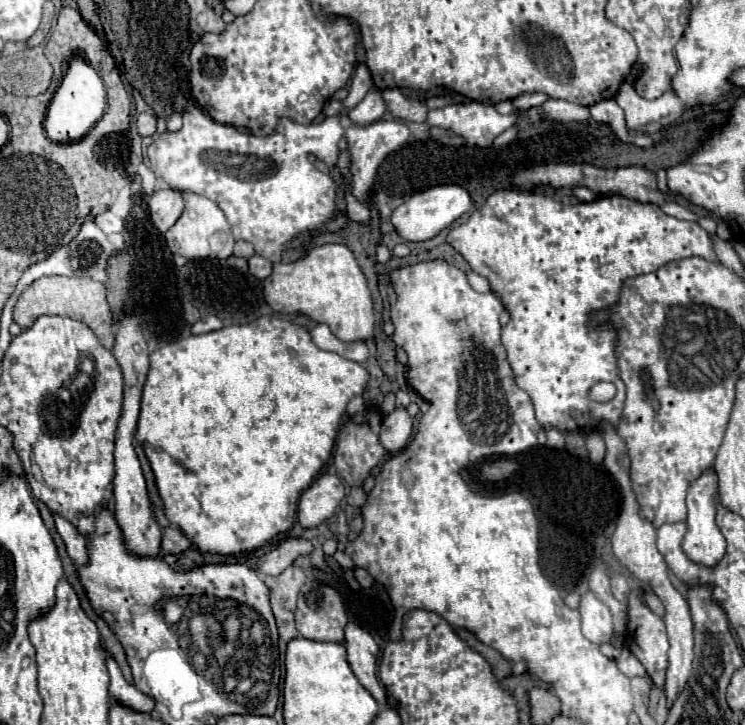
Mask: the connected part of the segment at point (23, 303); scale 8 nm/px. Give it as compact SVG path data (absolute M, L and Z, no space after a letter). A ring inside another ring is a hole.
M41 277L33 281L17 299L15 309L13 309L13 321L17 325L31 327L33 321L41 315L63 315L63 317L73 317L77 321L83 321L91 327L91 331L99 337L99 341L111 349L115 341L115 315L107 303L107 291L103 283L93 281L91 277Z

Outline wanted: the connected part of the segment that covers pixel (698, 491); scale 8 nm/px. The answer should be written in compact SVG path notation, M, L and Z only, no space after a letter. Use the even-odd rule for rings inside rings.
M707 469L695 483L691 483L687 491L687 535L683 539L683 551L697 563L715 565L725 555L725 537L721 535L715 523L715 507L717 507L717 475L713 469Z

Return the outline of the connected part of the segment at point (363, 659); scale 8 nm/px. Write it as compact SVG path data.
M347 623L345 627L345 649L347 649L347 661L355 673L355 677L361 681L361 685L379 701L385 703L385 691L381 689L377 681L377 653L379 647L375 639L361 629L359 625Z

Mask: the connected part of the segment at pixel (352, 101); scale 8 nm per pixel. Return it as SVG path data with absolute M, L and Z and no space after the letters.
M361 63L361 65L357 67L357 71L355 71L355 77L353 77L351 87L349 87L349 97L343 101L343 105L345 105L347 109L355 107L355 105L365 97L365 93L371 89L371 85L373 85L371 73L369 73L367 65Z

